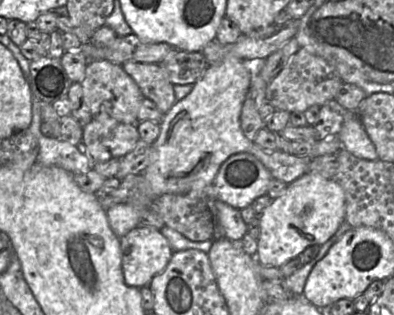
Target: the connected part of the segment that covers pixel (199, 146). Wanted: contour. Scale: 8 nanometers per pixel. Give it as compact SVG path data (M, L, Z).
M225 57L218 64L209 65L192 91L175 102L160 122L158 138L151 144L150 161L142 172L142 186L129 203L117 204L106 210L109 225L119 238L140 226L142 211L150 209L152 202L161 195L188 194L212 186L220 166L233 154L245 152L254 155L274 179L287 184L308 172L312 160L308 156L264 150L244 135L240 116L250 84L251 73L244 60Z

